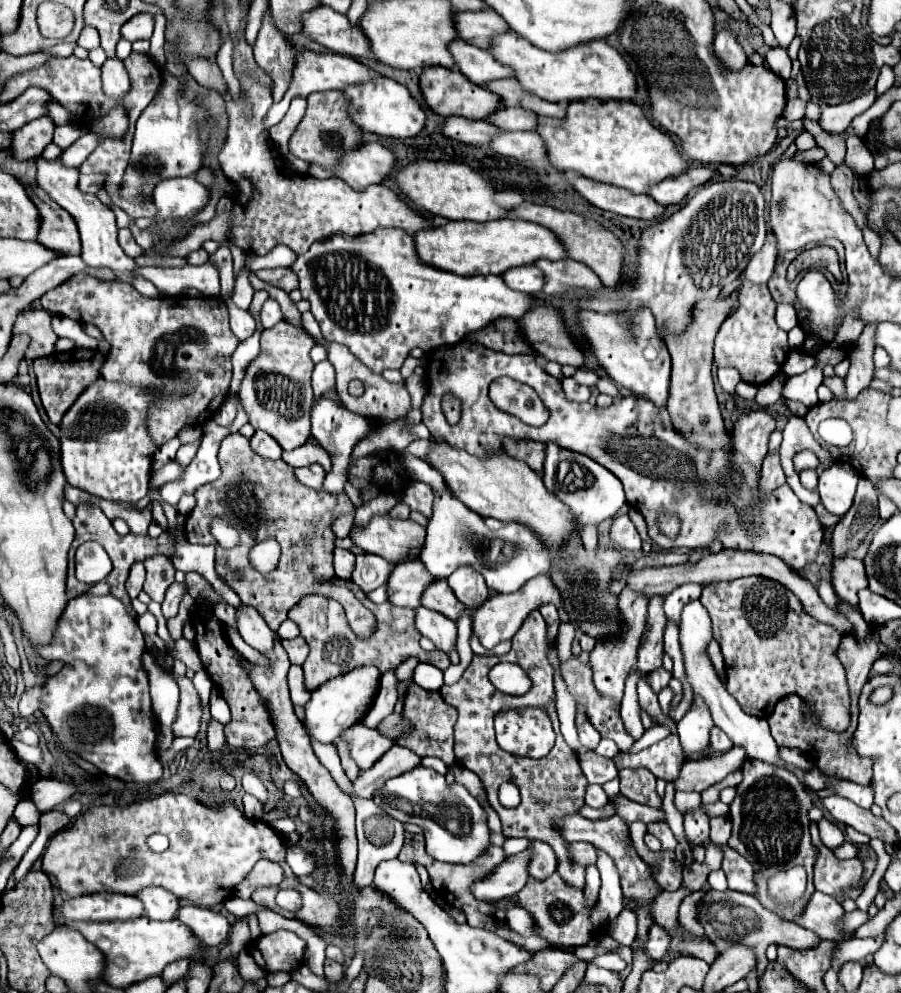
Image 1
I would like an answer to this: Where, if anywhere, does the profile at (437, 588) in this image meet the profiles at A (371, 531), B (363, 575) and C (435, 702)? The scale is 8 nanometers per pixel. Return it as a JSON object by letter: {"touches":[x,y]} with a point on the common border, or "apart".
{"A":"apart","B":"apart","C":"apart"}

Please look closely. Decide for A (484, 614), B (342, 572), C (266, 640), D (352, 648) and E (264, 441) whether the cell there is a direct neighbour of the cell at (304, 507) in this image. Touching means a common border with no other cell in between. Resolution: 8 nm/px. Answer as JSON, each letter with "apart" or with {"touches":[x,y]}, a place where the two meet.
{"A":"apart","B":{"touches":[333,564]},"C":{"touches":[259,615]},"D":{"touches":[346,615]},"E":{"touches":[259,454]}}

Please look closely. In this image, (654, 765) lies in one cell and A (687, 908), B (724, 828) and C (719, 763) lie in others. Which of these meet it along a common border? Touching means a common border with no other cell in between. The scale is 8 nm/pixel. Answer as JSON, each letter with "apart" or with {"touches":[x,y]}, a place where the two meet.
{"A":"apart","B":"apart","C":{"touches":[678,771]}}

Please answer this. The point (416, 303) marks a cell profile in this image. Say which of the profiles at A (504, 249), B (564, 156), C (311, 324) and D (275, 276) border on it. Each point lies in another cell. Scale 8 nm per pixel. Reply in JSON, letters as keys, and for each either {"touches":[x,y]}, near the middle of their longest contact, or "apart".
{"A":{"touches":[445,270]},"B":"apart","C":{"touches":[319,324]},"D":{"touches":[297,276]}}

